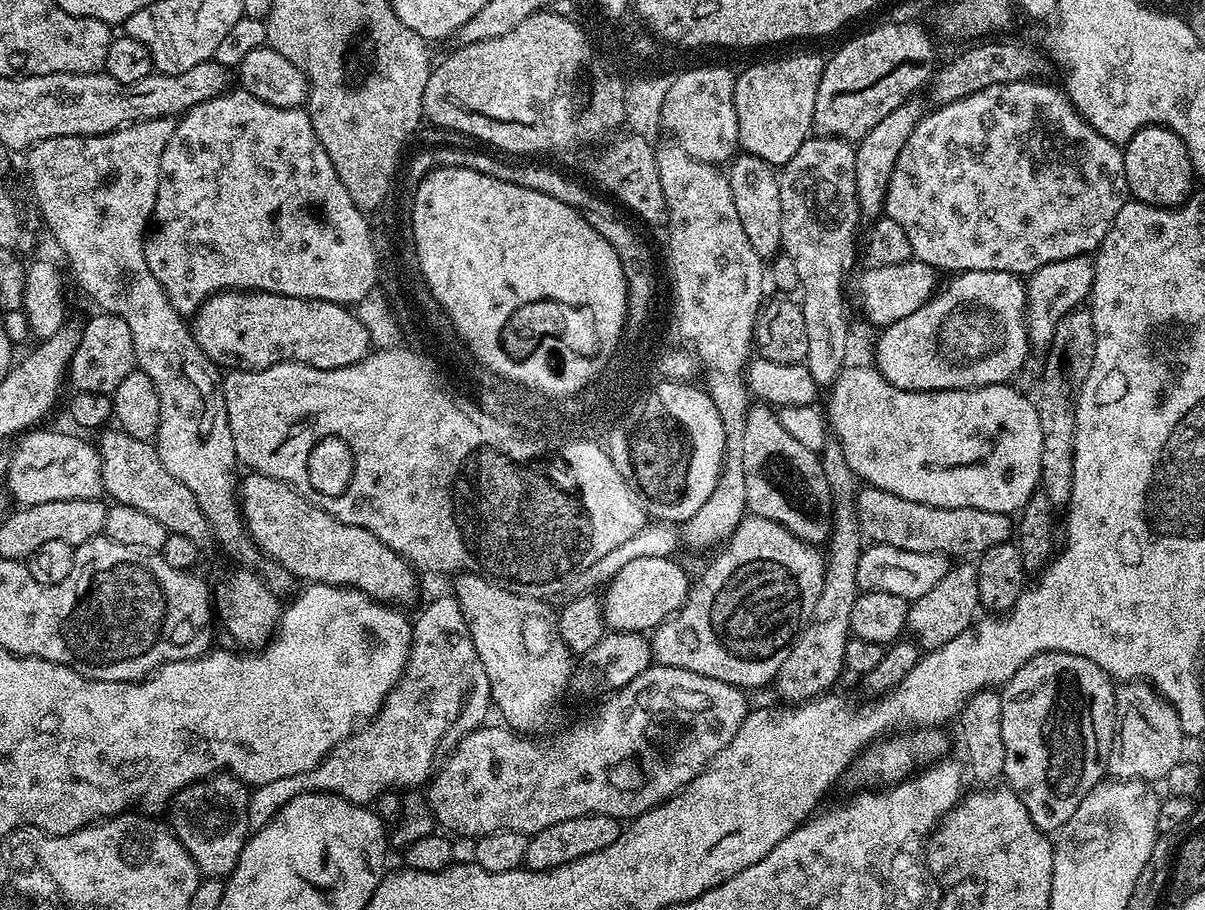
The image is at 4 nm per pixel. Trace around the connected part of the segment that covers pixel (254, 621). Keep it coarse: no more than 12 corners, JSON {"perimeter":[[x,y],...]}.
{"perimeter":[[240,566],[213,583],[218,620],[245,651],[279,627],[282,604]]}

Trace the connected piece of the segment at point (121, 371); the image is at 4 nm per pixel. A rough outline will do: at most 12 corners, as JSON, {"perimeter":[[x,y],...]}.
{"perimeter":[[109,312],[83,321],[70,384],[115,392],[136,368],[130,326]]}

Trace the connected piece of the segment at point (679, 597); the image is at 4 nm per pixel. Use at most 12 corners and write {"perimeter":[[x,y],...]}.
{"perimeter":[[638,558],[603,589],[613,632],[651,633],[688,601],[675,559]]}

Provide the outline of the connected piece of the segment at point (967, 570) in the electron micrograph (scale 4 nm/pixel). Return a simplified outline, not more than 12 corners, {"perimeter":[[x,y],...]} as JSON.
{"perimeter":[[956,562],[911,601],[907,631],[931,650],[980,611],[976,564]]}

